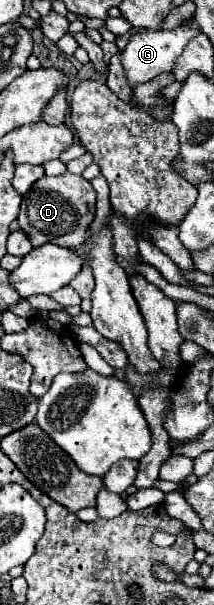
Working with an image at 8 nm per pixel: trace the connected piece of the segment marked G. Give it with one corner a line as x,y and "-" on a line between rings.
184,26
184,28
174,28
174,30
146,30
146,32
136,32
130,42
126,44
126,48
120,54
120,62
124,68
124,76
130,88
136,88
144,82
150,82
152,78
156,78
162,72
170,72
174,66
174,58
180,56
182,48
188,44
190,36
194,36
198,28

